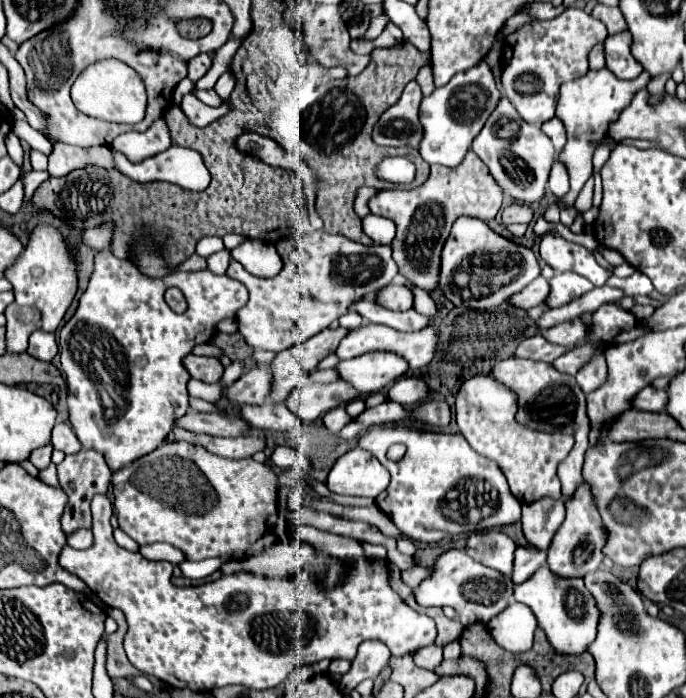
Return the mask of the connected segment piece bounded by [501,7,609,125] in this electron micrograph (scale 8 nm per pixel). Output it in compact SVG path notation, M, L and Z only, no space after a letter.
M567 7L565 13L553 21L533 21L529 25L521 27L517 33L509 35L505 41L505 47L503 47L501 85L503 85L503 93L513 103L517 113L527 123L533 123L533 125L541 125L541 123L553 119L555 117L555 105L559 99L559 85L563 81L577 79L589 71L589 63L587 63L589 51L597 43L603 43L607 39L607 35L609 33L601 21L597 21L595 17L591 17L589 13L585 13L583 9L577 9L577 7Z

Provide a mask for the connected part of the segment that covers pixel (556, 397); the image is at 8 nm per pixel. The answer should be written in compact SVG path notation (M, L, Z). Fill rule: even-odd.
M511 357L505 361L495 363L491 375L497 381L503 381L511 391L519 395L519 413L517 421L519 423L531 423L533 429L539 431L557 431L557 433L567 433L575 437L575 449L581 455L581 461L569 461L567 467L559 467L559 479L563 485L563 497L571 497L575 491L575 485L579 485L581 477L581 467L587 451L587 413L585 413L585 393L579 389L575 377L559 373L551 363L543 361L533 361L533 359L519 359Z

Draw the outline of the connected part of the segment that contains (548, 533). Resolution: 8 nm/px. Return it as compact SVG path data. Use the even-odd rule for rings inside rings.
M543 497L533 503L523 503L523 533L529 545L547 549L559 525L565 519L565 503L561 499Z

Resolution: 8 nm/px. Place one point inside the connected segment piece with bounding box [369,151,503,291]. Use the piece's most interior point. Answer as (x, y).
(423, 215)

